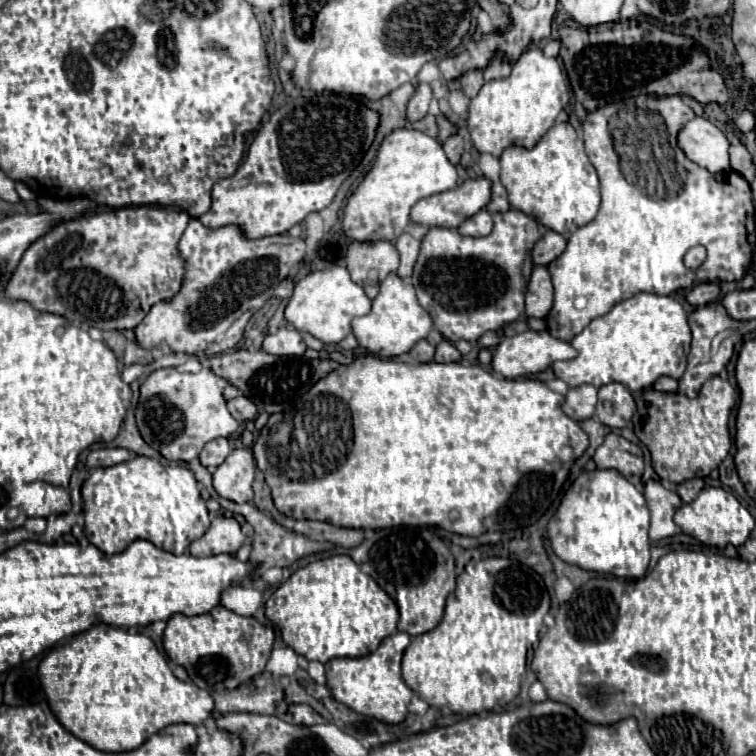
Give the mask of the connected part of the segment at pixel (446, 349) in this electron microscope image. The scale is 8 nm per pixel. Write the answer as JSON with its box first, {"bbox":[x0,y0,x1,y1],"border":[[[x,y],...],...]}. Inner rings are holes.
{"bbox":[434,341,462,363],"border":[[[442,341],[436,345],[436,355],[434,355],[434,361],[436,363],[452,363],[452,361],[460,361],[462,355],[460,351],[450,343],[450,341]]]}

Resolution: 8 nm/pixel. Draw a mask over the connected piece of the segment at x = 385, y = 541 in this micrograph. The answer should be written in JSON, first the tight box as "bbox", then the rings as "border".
{"bbox":[370,527,456,637],"border":[[[396,527],[370,549],[370,577],[398,605],[398,631],[412,637],[434,629],[442,615],[446,597],[456,589],[455,562],[450,549],[428,529]]]}

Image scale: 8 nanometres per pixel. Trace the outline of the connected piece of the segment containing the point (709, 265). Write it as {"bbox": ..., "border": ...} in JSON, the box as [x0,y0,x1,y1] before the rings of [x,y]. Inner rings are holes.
{"bbox":[546,95,754,343],"border":[[[640,95],[640,97],[634,97],[630,105],[642,105],[642,109],[658,109],[658,113],[662,113],[662,121],[666,121],[666,129],[670,129],[668,141],[672,143],[676,153],[684,157],[682,165],[686,173],[690,173],[690,177],[686,177],[685,185],[678,196],[674,197],[674,201],[642,197],[642,193],[638,193],[638,187],[628,183],[622,177],[622,173],[618,173],[618,155],[614,153],[614,145],[610,145],[610,129],[606,129],[608,119],[617,113],[620,107],[612,103],[588,113],[586,121],[582,123],[582,131],[584,131],[586,153],[592,165],[596,167],[596,173],[600,179],[602,205],[598,209],[598,215],[590,223],[586,223],[584,227],[576,229],[570,235],[566,251],[548,265],[548,271],[552,271],[552,283],[554,283],[556,295],[554,295],[554,305],[546,317],[546,329],[552,337],[558,337],[566,343],[570,343],[594,317],[608,313],[618,301],[624,301],[626,297],[634,297],[634,293],[646,291],[656,295],[670,295],[678,289],[692,287],[694,283],[740,281],[744,277],[746,267],[752,261],[754,241],[750,239],[750,231],[754,231],[754,227],[750,227],[750,223],[754,215],[750,213],[750,209],[754,203],[752,203],[750,183],[740,173],[734,173],[732,169],[726,173],[710,173],[694,165],[678,147],[676,141],[678,129],[694,117],[694,111],[680,97],[656,99],[650,95]],[[694,245],[704,245],[708,251],[706,261],[698,271],[690,271],[682,263],[684,253]]]}

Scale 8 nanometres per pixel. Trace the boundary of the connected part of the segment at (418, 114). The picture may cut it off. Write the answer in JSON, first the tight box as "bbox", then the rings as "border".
{"bbox":[408,83,432,121],"border":[[[418,83],[412,99],[408,101],[408,117],[410,117],[410,121],[418,121],[418,119],[426,117],[430,101],[432,101],[432,87],[428,83]]]}

